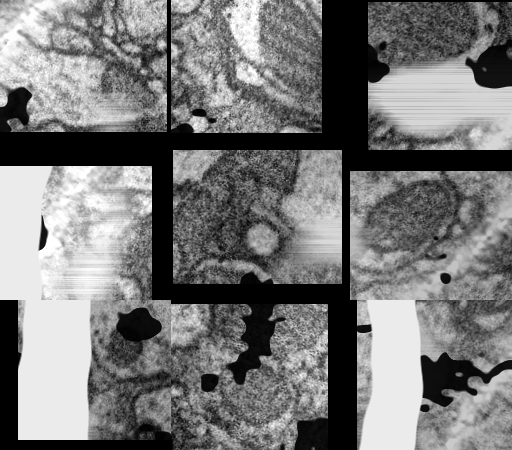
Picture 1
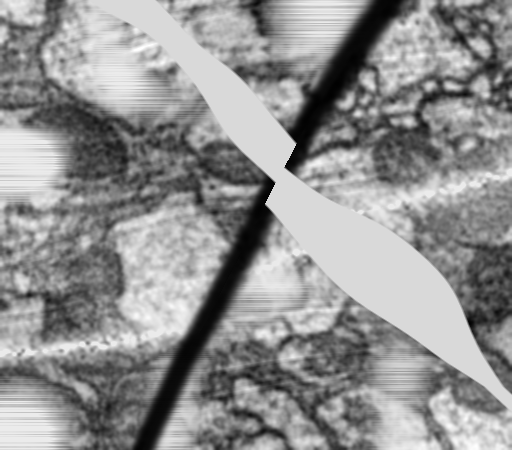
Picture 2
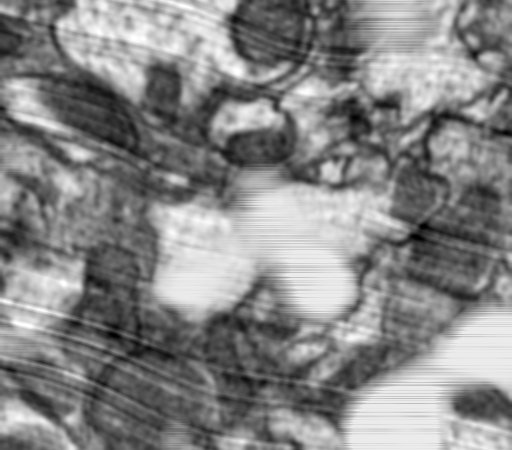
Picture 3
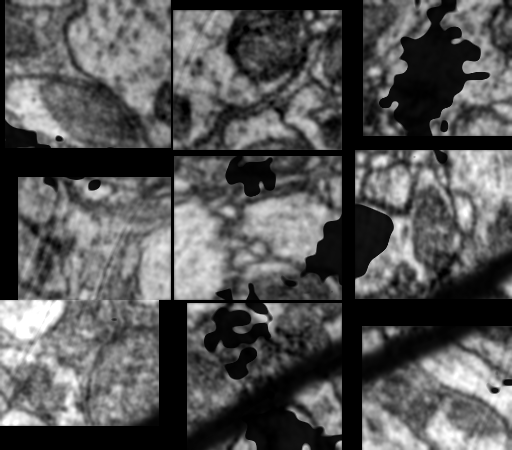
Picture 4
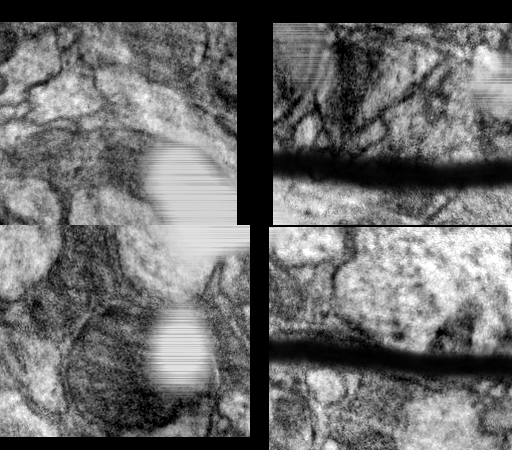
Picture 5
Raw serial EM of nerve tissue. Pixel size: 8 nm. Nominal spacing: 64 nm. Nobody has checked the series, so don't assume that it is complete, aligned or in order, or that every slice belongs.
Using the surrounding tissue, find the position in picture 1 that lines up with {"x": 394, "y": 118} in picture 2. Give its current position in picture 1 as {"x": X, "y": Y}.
{"x": 123, "y": 55}

